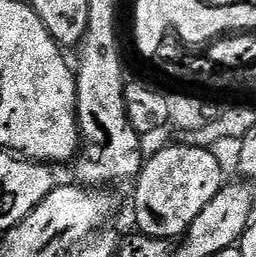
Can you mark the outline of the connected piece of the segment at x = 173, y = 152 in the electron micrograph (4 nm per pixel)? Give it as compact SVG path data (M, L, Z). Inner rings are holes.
M175 146L162 148L153 159L151 156L134 180L137 223L135 226L147 235L167 241L174 240L175 235L183 236L194 221L194 217L198 217L198 213L202 213L202 209L206 209L210 201L214 201L214 197L226 182L226 176L220 168L220 159L215 155L217 153L215 150L206 147Z

